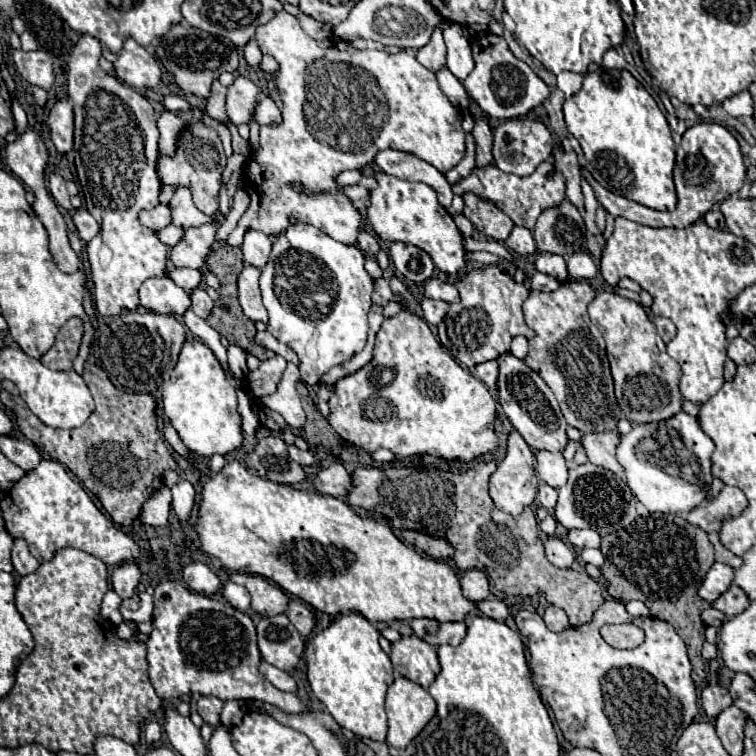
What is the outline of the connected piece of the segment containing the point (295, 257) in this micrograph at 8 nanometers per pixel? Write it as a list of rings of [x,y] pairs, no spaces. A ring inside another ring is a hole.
[[[296,221],[278,235],[268,263],[262,269],[260,289],[264,305],[268,309],[270,321],[268,329],[272,337],[296,351],[300,363],[300,375],[306,385],[316,385],[316,381],[328,373],[334,365],[348,361],[354,353],[360,353],[366,345],[368,335],[368,311],[372,307],[370,295],[374,289],[374,279],[364,269],[366,255],[358,245],[344,245],[328,237],[314,225]]]

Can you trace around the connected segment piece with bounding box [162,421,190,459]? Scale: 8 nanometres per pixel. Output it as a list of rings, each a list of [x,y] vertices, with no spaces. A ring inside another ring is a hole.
[[[164,421],[164,439],[166,439],[166,443],[176,451],[176,453],[180,453],[184,459],[190,459],[190,451],[184,447],[184,443],[182,443],[182,439],[178,437],[178,433],[176,433],[176,429],[168,423],[168,421]]]

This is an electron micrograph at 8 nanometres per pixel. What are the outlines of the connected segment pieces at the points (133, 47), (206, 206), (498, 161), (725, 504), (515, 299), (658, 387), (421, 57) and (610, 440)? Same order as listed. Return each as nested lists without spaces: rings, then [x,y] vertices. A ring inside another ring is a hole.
[[[128,39],[114,61],[114,71],[120,81],[134,89],[150,89],[160,83],[160,63],[154,59],[148,49],[138,45],[134,39]]]
[[[190,121],[190,125],[178,135],[176,153],[172,157],[162,155],[158,159],[158,177],[164,185],[188,187],[194,197],[194,205],[204,215],[216,215],[218,191],[220,191],[220,179],[222,179],[224,167],[226,167],[226,155],[224,155],[222,141],[216,133],[216,129],[208,127],[202,121]]]
[[[510,119],[502,125],[498,125],[494,129],[494,147],[492,147],[492,155],[494,155],[494,165],[498,169],[502,169],[504,173],[514,173],[514,175],[530,175],[534,173],[534,169],[550,159],[554,149],[554,141],[550,131],[546,129],[544,123],[534,121],[534,119]]]
[[[726,485],[718,493],[718,497],[706,501],[706,505],[692,509],[686,515],[686,521],[704,529],[706,533],[718,533],[726,519],[738,517],[744,509],[746,509],[746,495],[742,493],[742,489]]]
[[[486,267],[472,271],[464,279],[456,281],[456,289],[460,293],[460,303],[450,303],[450,309],[438,327],[438,337],[458,363],[472,369],[478,363],[492,361],[502,353],[508,353],[514,337],[534,337],[534,331],[526,325],[522,315],[522,303],[530,291],[524,283],[516,283],[514,277],[502,273],[502,269]]]
[[[602,291],[588,305],[588,315],[596,319],[604,331],[616,399],[624,417],[632,423],[652,423],[674,417],[682,409],[682,395],[678,391],[682,371],[680,365],[666,353],[664,341],[656,333],[654,323],[648,319],[640,303],[614,295],[612,291]]]
[[[438,23],[434,27],[434,33],[430,37],[430,41],[418,49],[416,53],[416,59],[430,71],[438,71],[446,65],[446,45],[444,45],[444,39],[442,39],[442,29],[444,25]]]
[[[606,431],[600,435],[586,435],[584,449],[588,459],[594,465],[600,465],[616,475],[622,475],[622,465],[616,459],[618,441],[620,441],[620,433],[614,433],[614,431]]]

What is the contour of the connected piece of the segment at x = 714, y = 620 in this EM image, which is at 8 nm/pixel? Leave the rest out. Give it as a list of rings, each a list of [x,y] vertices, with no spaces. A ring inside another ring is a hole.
[[[706,609],[706,611],[702,611],[702,621],[704,621],[704,625],[712,625],[712,627],[720,627],[722,625],[722,621],[726,619],[726,615],[722,613],[722,611],[718,611],[718,609]]]

